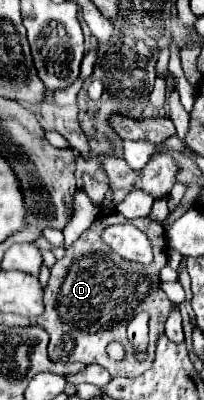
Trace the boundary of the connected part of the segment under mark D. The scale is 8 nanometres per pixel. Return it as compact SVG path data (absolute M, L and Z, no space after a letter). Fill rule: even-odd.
M105 214L99 216L89 230L85 230L71 248L65 250L65 256L55 262L51 268L51 278L45 288L43 304L45 312L37 318L37 324L43 326L49 336L49 358L53 362L85 362L85 364L101 364L109 370L111 376L139 376L149 366L153 366L153 352L145 362L137 362L129 350L127 326L139 314L147 312L151 318L151 348L155 348L157 338L163 334L163 324L169 316L169 310L175 306L167 294L161 290L159 272L167 264L167 242L163 226L153 222L151 218L125 218L123 214ZM111 224L133 224L137 226L153 246L153 262L149 266L141 266L137 262L125 262L119 254L113 254L105 242L101 242L101 230ZM109 342L121 342L125 346L125 358L121 362L113 362L107 354Z

